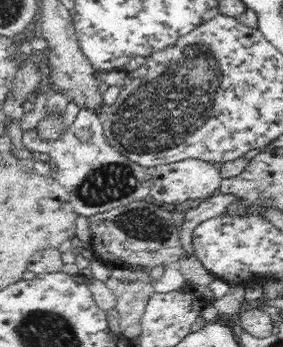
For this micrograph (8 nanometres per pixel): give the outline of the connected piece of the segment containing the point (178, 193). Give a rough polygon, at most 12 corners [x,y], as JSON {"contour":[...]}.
{"contour":[[191,158],[149,168],[152,199],[208,199],[223,181]]}

